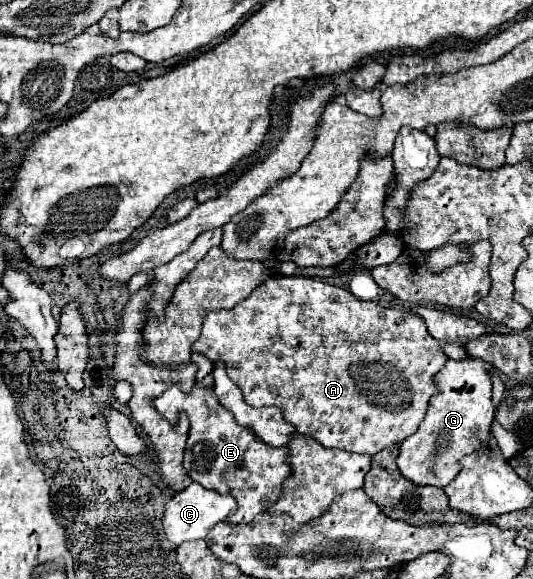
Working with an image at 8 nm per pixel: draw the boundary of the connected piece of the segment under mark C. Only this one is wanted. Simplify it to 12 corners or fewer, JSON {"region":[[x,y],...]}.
{"region":[[190,483],[164,509],[174,545],[206,539],[236,509],[230,495]]}

